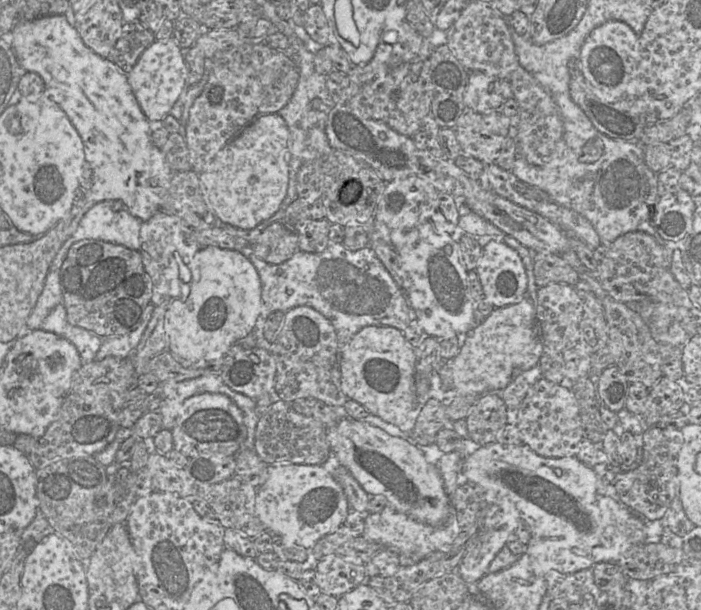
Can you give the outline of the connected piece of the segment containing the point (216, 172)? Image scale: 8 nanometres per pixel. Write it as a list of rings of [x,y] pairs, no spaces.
[[[279,113],[259,114],[199,174],[200,188],[219,222],[253,229],[273,216],[287,194],[290,132]]]

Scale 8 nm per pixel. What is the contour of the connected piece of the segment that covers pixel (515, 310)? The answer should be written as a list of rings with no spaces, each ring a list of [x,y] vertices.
[[[528,297],[516,304],[494,308],[482,323],[464,336],[464,342],[452,362],[452,388],[459,394],[479,396],[500,391],[515,375],[539,365],[543,351],[535,306]]]

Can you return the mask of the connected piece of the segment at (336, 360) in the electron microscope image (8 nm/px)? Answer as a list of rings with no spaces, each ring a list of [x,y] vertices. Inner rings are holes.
[[[297,306],[285,312],[281,328],[270,346],[270,353],[276,364],[274,388],[280,400],[291,403],[297,399],[314,398],[330,406],[344,406],[348,397],[341,389],[340,353],[336,332],[330,321],[310,306]]]

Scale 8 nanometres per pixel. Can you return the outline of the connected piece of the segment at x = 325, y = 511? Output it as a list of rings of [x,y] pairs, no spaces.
[[[273,463],[268,477],[258,488],[256,514],[276,537],[312,549],[319,539],[340,527],[349,512],[349,502],[334,474],[324,465]]]

